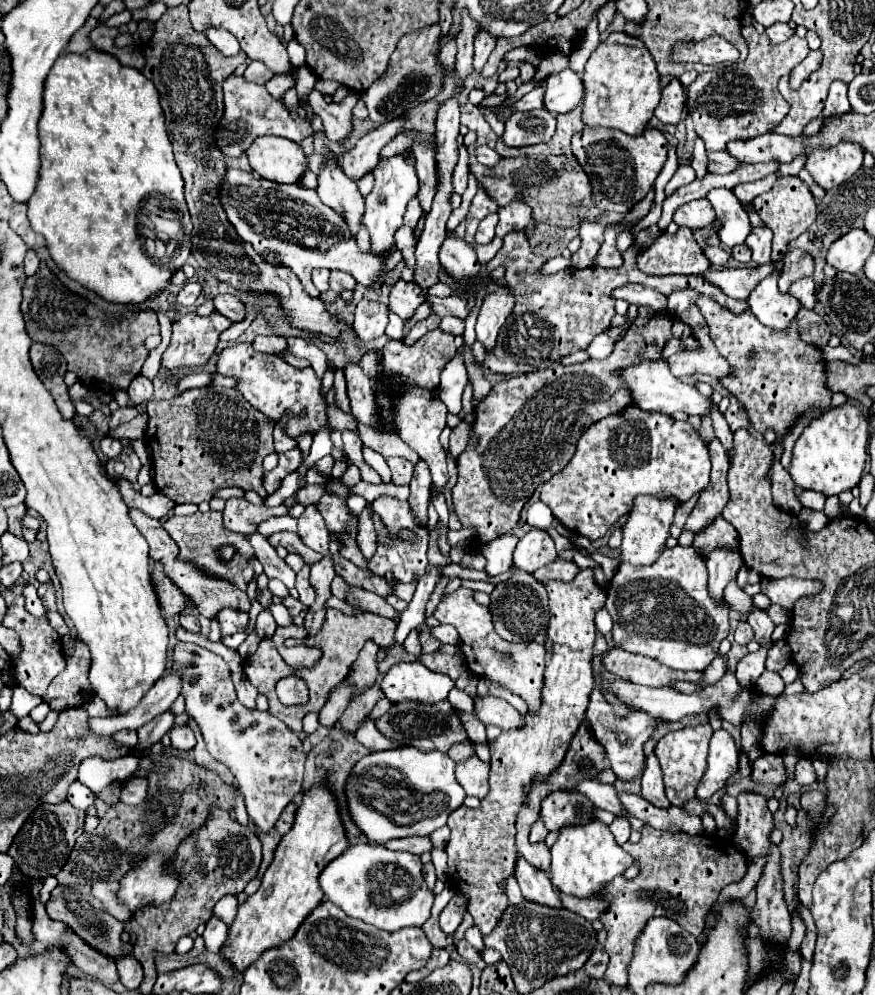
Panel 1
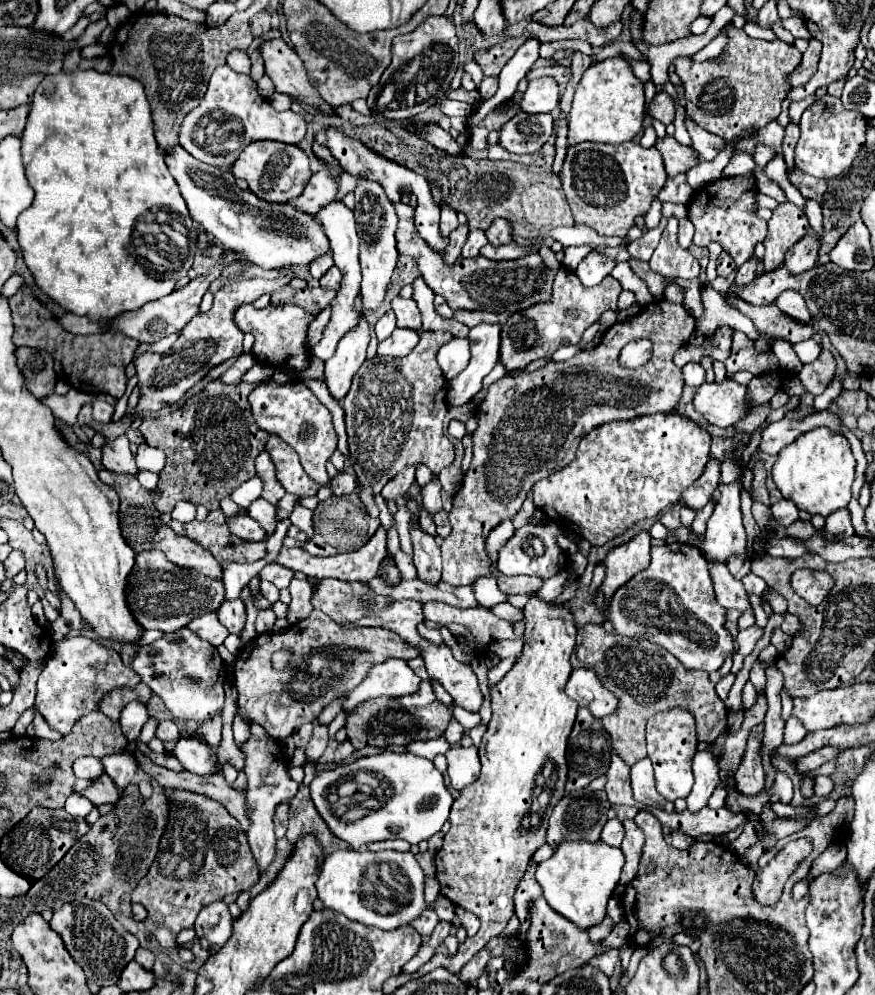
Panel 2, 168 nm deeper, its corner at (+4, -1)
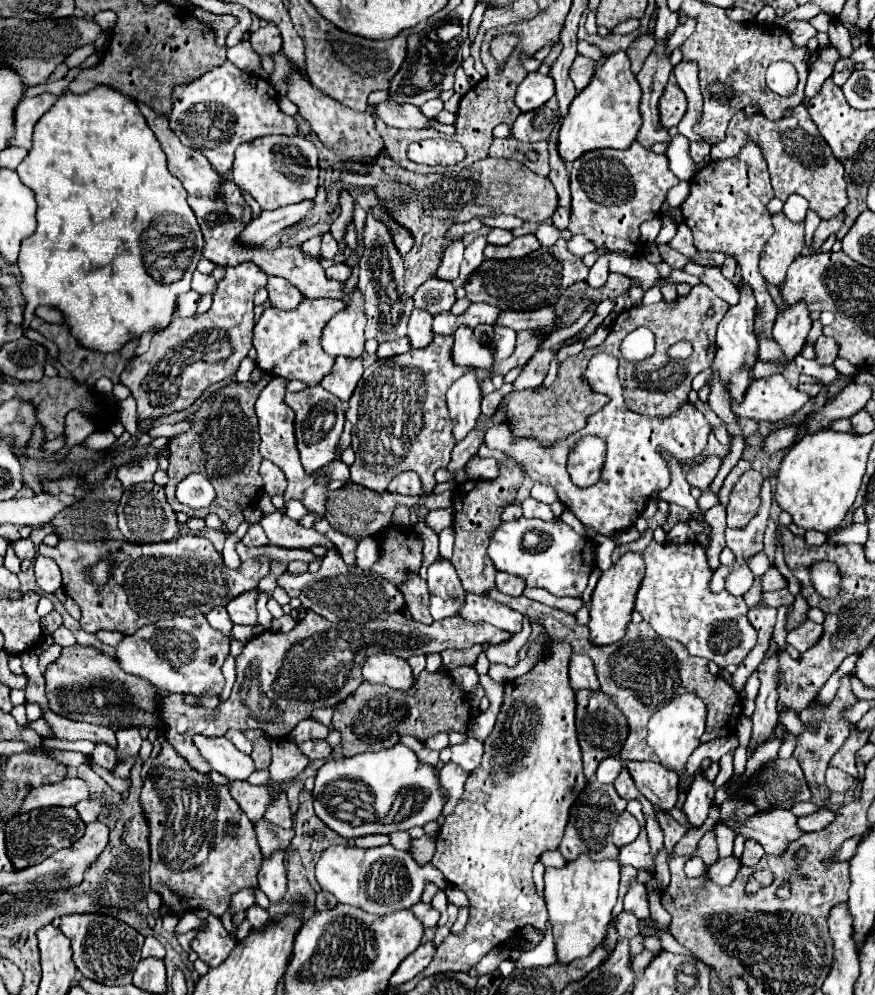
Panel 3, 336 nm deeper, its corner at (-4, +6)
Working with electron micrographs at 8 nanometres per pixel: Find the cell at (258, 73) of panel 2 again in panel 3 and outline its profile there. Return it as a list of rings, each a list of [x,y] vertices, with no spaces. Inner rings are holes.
[[[268,22],[264,28],[260,28],[250,36],[250,44],[258,54],[264,54],[264,56],[270,56],[270,52],[280,52],[282,38],[280,38],[278,26]]]

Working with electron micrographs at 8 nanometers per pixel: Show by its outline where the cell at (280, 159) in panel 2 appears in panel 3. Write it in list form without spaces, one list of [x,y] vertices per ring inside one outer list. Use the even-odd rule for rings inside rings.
[[[262,136],[248,144],[242,144],[236,150],[232,180],[236,182],[236,186],[246,190],[262,210],[276,210],[300,200],[314,200],[318,190],[318,174],[312,174],[308,166],[304,166],[300,172],[292,170],[298,166],[298,162],[302,162],[300,158],[294,158],[298,154],[298,148],[314,148],[314,144],[300,136]]]

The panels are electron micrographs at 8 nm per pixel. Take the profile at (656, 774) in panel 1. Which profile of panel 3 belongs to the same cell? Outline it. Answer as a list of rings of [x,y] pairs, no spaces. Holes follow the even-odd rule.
[[[626,762],[636,788],[658,808],[674,808],[678,798],[678,774],[656,762]]]

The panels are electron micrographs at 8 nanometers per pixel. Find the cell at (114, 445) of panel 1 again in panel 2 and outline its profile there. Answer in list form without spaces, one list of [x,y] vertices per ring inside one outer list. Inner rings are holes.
[[[122,435],[102,447],[102,465],[114,473],[138,473],[138,467],[134,463],[126,435]]]

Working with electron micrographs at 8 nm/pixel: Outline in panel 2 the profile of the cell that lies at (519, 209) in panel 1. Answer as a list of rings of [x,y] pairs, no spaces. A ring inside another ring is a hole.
[[[494,219],[494,223],[486,229],[486,237],[492,245],[502,245],[502,243],[512,243],[514,241],[514,229],[508,219]]]

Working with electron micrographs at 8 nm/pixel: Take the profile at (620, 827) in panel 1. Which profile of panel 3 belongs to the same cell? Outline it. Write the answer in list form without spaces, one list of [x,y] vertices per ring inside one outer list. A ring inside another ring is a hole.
[[[622,812],[622,816],[618,816],[616,820],[616,826],[614,826],[614,832],[612,832],[612,838],[614,838],[614,844],[618,848],[630,844],[636,840],[640,832],[640,826],[638,826],[638,820],[630,814],[630,812]]]

